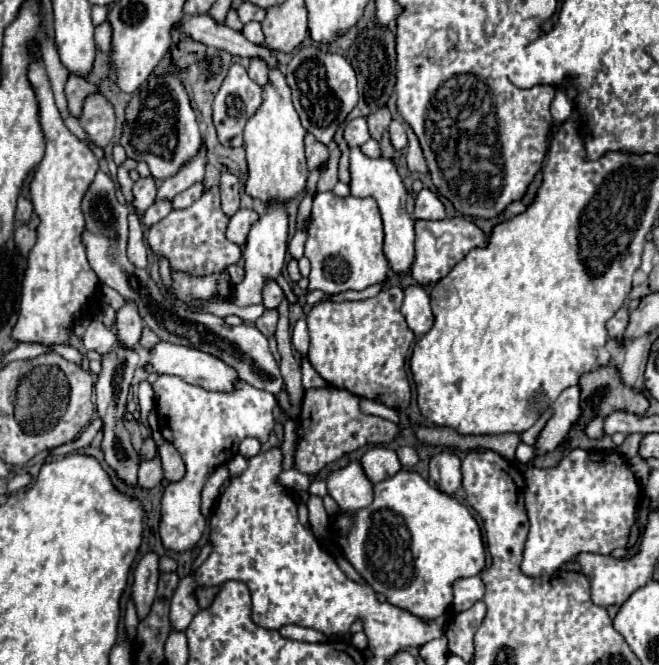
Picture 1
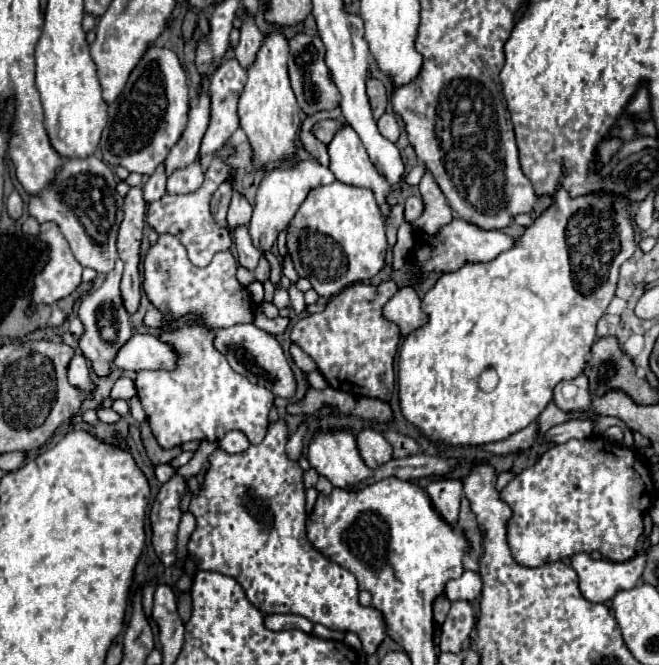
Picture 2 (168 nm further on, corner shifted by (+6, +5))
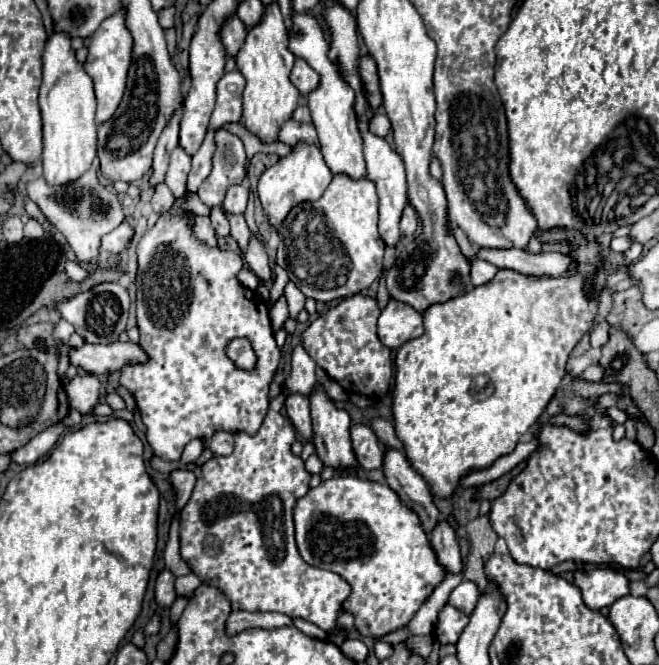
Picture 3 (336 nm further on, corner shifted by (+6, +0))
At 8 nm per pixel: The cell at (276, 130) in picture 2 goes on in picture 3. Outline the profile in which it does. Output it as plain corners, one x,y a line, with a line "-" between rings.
270,4
264,10
262,22
248,30
246,42
236,54
236,64
242,76
246,78
246,90
244,90
244,110
242,110
242,122
260,142
276,142
278,132
286,120
292,118
300,92
290,82
290,72
294,66
296,56
288,48
288,30
284,26
282,14
278,4

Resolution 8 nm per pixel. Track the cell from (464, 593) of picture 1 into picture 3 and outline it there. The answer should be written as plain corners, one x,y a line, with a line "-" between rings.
464,580
460,582
452,592
450,592
450,600
448,604
452,604
454,608
462,610
464,614
470,614
476,604
478,604
478,598
480,598
480,592
478,592
478,586
470,580

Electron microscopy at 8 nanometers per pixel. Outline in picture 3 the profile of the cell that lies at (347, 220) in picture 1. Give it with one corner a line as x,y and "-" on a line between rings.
334,176
334,180
330,182
330,186
326,188
326,192
322,194
320,200
316,202
304,202
304,204
298,204
296,208
290,210
290,214
286,216
282,228
278,228
278,234
280,234
280,246
278,246
278,256
282,260
278,260
276,256
276,262
284,264
284,268
288,270
288,276
290,280
308,296
308,298
314,298
314,300
320,300
320,302
330,302
330,300
336,300
336,298
346,298
346,296
352,296
364,288
368,288
380,274
382,274
382,258
384,258
384,240
378,232
378,196
376,196
376,188
374,184
366,178
366,180
350,180
348,176

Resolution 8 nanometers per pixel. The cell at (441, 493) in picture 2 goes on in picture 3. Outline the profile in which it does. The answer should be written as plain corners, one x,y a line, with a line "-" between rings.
438,520
434,530
430,532
430,544
434,552
438,554
438,562
448,572
460,572
462,570
462,558
460,558
460,544
458,544
458,532
448,520

